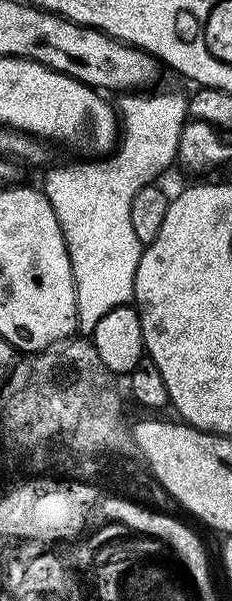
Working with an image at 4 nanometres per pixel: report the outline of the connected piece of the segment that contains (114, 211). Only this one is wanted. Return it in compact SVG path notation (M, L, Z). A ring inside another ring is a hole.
M132 91L118 101L122 114L122 140L111 155L96 159L93 165L60 165L44 177L42 192L60 224L68 258L72 264L72 278L76 284L76 320L81 334L91 335L102 315L114 311L114 307L127 305L136 292L136 272L142 246L134 227L130 224L130 203L142 187L153 184L159 173L164 173L177 160L182 127L188 119L189 98L180 93L152 93L156 91Z

